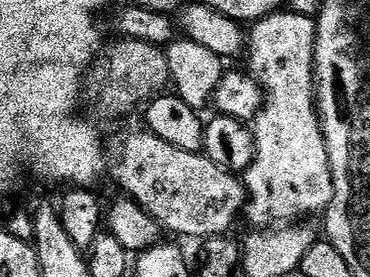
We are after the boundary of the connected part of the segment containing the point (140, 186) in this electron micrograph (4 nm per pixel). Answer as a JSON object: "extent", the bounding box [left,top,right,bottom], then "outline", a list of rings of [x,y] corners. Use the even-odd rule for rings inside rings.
{"extent":[108,129,244,241],"outline":[[[141,129],[141,131],[136,131],[133,135],[128,135],[125,139],[120,139],[117,141],[113,147],[109,148],[108,151],[108,167],[110,171],[114,171],[114,179],[118,186],[121,187],[123,194],[127,198],[131,199],[132,202],[136,203],[137,206],[146,212],[150,217],[154,217],[154,221],[160,224],[161,228],[165,232],[173,231],[176,235],[189,235],[192,239],[200,239],[200,241],[207,241],[215,238],[216,236],[227,236],[229,234],[231,227],[236,223],[236,215],[238,219],[238,214],[240,211],[240,206],[243,204],[244,200],[244,184],[233,172],[228,171],[224,167],[219,167],[214,161],[210,161],[208,156],[198,152],[198,151],[187,151],[186,149],[177,149],[175,145],[166,145],[166,141],[162,141],[157,137],[157,135],[152,134],[151,131],[147,129]]]}

